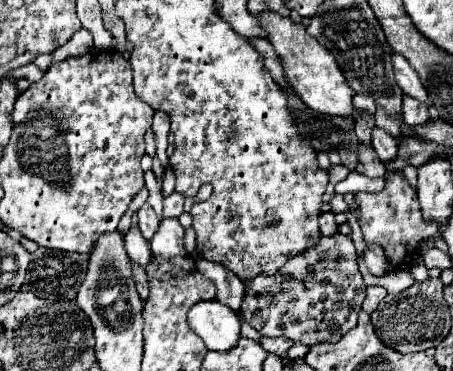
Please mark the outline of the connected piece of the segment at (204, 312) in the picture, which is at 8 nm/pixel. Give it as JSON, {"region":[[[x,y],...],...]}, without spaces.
{"region":[[[217,300],[193,306],[193,310],[189,310],[189,326],[209,350],[217,352],[233,350],[241,338],[239,316]]]}

